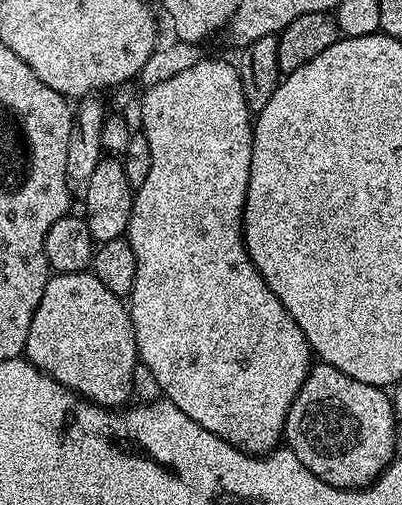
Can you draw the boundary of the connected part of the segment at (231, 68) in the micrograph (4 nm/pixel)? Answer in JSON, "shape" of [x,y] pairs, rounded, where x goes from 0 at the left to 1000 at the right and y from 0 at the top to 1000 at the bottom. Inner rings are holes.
{"shape":[[[500,117],[470,139],[368,172],[353,184],[343,214],[356,228],[351,265],[371,273],[371,297],[381,305],[381,329],[371,335],[371,352],[361,352],[361,360],[333,382],[336,406],[326,410],[326,438],[311,461],[311,471],[331,487],[341,511],[341,543],[321,588],[321,616],[346,695],[346,721],[366,727],[368,741],[386,750],[388,764],[415,782],[408,786],[423,800],[440,804],[450,820],[470,820],[470,828],[480,828],[490,844],[510,844],[510,851],[540,859],[552,871],[604,895],[662,899],[697,885],[706,869],[704,846],[714,834],[719,804],[729,804],[729,788],[749,772],[766,733],[779,727],[779,699],[759,661],[749,661],[749,646],[729,638],[719,614],[699,606],[689,582],[679,582],[659,550],[649,550],[639,527],[619,511],[604,477],[604,418],[619,368],[629,224],[617,214],[609,186],[602,182],[595,137],[565,119]]]}

